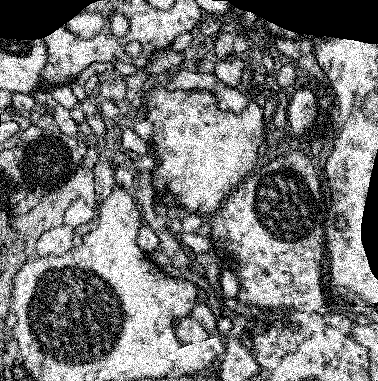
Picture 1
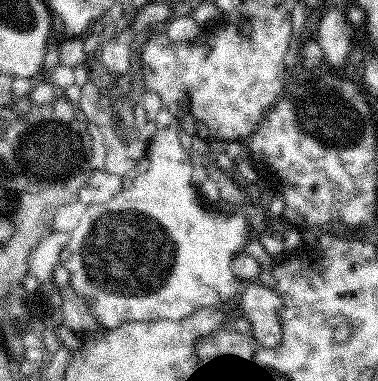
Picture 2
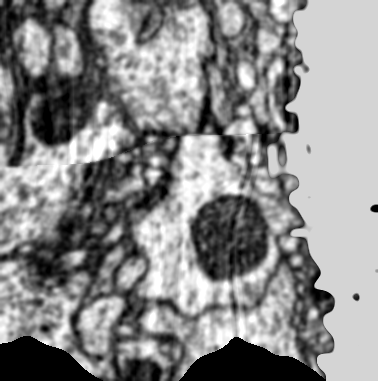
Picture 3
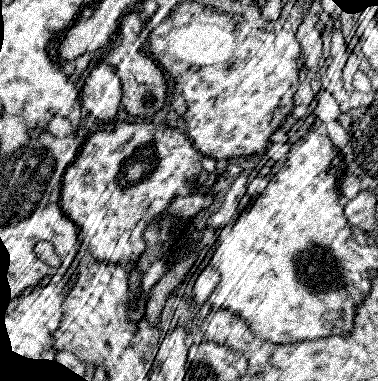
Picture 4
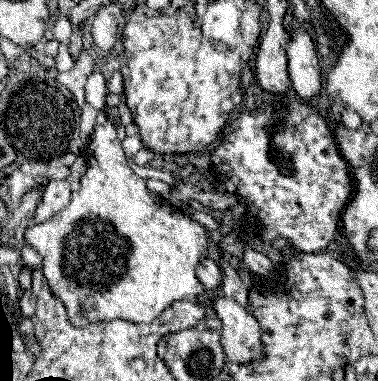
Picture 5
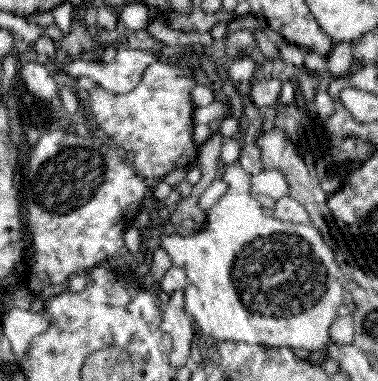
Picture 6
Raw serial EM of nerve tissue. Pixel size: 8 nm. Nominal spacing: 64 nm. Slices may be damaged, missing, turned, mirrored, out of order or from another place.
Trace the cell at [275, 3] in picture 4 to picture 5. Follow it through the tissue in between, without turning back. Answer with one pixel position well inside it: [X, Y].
[159, 0]

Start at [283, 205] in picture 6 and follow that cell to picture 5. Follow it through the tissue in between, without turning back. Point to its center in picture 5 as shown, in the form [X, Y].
[56, 195]

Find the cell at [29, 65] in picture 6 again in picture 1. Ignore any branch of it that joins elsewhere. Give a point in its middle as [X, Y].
[302, 112]

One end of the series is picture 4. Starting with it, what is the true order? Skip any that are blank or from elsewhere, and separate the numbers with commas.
4, 5, 3, 2, 1, 6

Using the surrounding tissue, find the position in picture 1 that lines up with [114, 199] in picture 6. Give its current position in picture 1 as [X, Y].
[241, 232]

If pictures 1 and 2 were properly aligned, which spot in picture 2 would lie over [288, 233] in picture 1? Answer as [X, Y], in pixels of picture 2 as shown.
[338, 145]

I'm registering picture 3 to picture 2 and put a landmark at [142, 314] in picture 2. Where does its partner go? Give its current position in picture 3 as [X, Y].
[217, 303]

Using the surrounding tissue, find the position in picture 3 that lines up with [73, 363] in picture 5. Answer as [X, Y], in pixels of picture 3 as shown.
[266, 340]

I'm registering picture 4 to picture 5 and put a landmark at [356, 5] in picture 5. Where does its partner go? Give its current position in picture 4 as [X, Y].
[45, 16]

